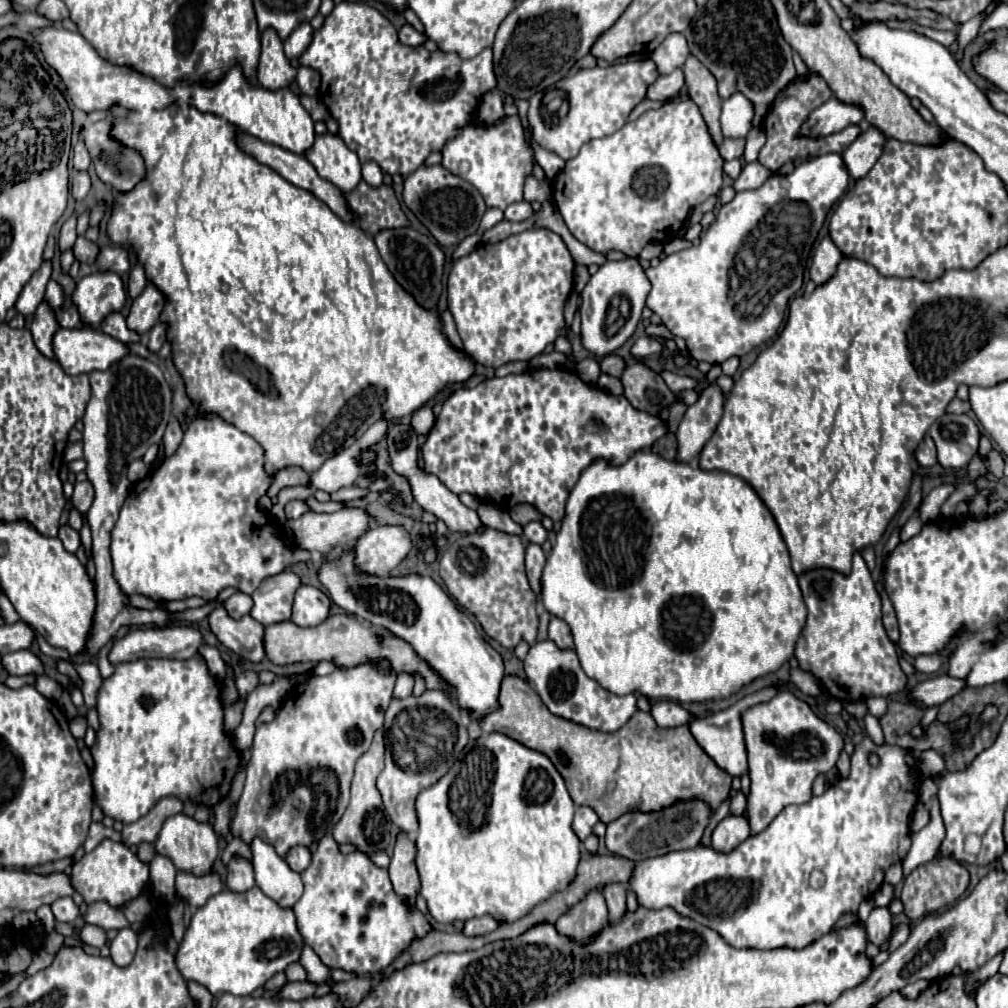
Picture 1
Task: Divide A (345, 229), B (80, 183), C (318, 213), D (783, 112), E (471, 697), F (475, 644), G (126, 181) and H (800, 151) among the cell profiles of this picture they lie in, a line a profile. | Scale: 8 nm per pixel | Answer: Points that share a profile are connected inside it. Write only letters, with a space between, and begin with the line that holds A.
A C
B
D H
E F
G

